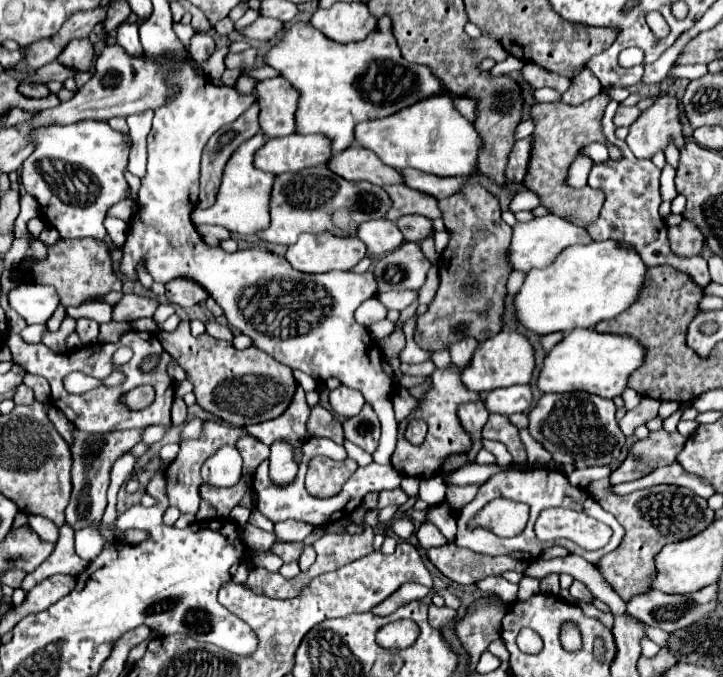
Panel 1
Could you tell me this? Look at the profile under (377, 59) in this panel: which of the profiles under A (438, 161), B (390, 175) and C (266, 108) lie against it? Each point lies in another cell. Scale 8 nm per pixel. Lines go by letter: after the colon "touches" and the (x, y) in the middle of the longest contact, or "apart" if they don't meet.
A: touches (394, 113)
B: touches (344, 150)
C: touches (298, 100)

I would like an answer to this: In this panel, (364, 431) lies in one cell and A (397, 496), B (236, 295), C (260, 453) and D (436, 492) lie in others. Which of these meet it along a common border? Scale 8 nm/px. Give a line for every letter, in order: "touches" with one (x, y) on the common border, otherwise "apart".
A: apart
B: touches (379, 424)
C: apart
D: apart

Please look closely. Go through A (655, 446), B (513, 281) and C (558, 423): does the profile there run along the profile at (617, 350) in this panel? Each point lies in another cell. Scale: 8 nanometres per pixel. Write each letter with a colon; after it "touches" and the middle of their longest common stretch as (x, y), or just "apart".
A: apart
B: apart
C: touches (579, 391)

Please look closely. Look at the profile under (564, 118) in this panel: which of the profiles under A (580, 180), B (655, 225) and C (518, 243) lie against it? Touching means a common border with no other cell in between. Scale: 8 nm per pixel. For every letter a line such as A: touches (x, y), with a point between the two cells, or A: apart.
A: touches (566, 174)
B: touches (607, 139)
C: touches (568, 220)

